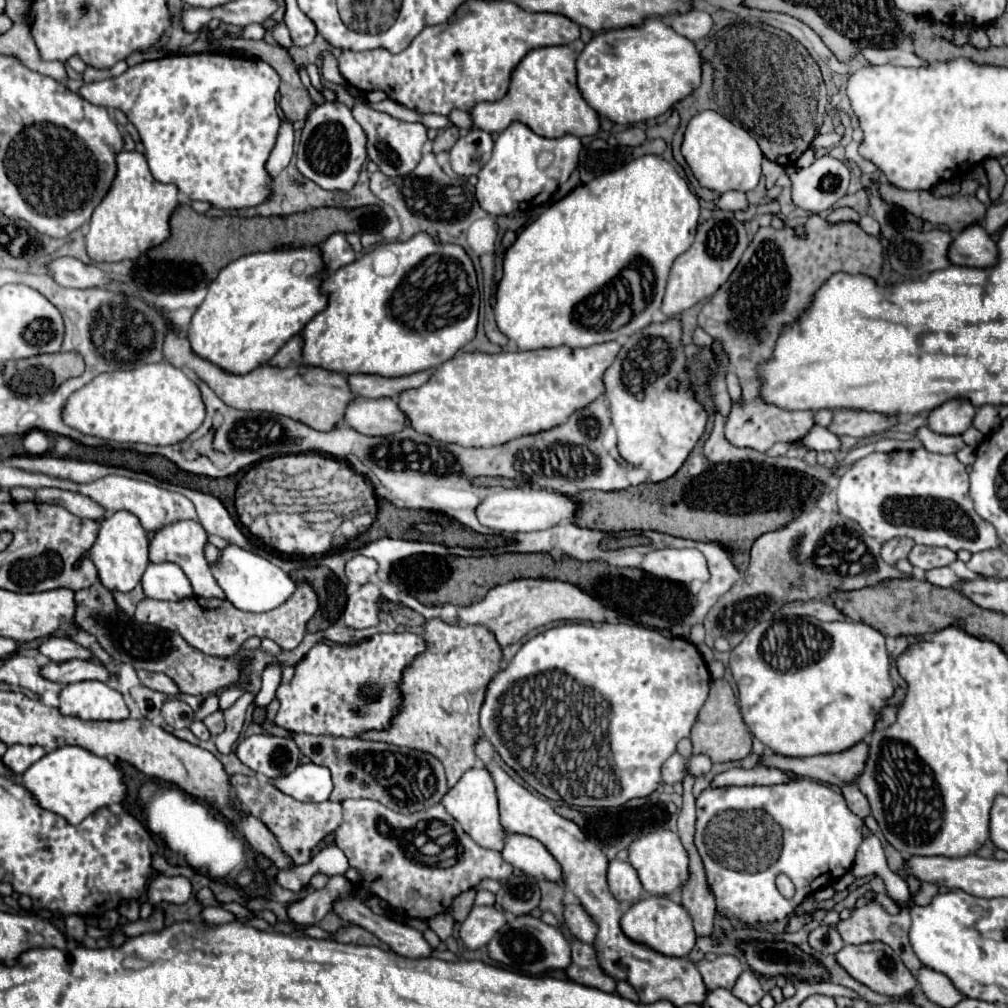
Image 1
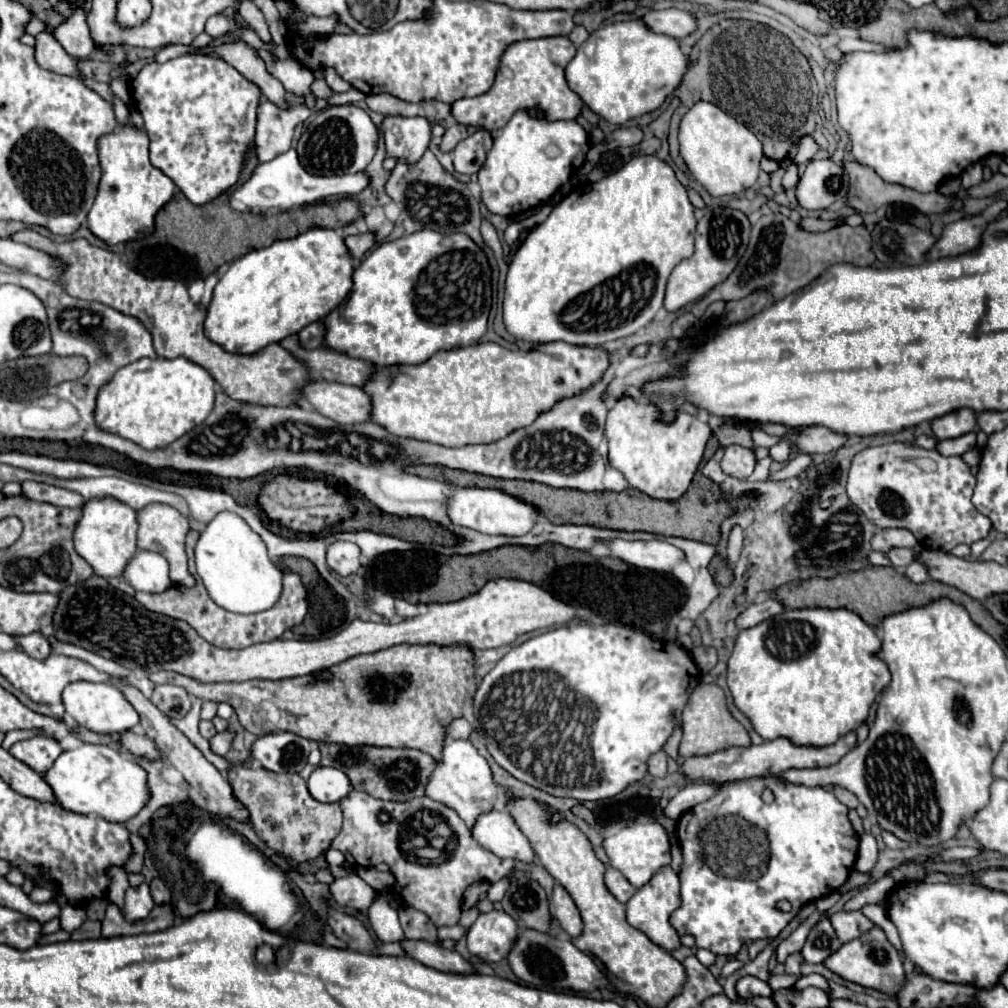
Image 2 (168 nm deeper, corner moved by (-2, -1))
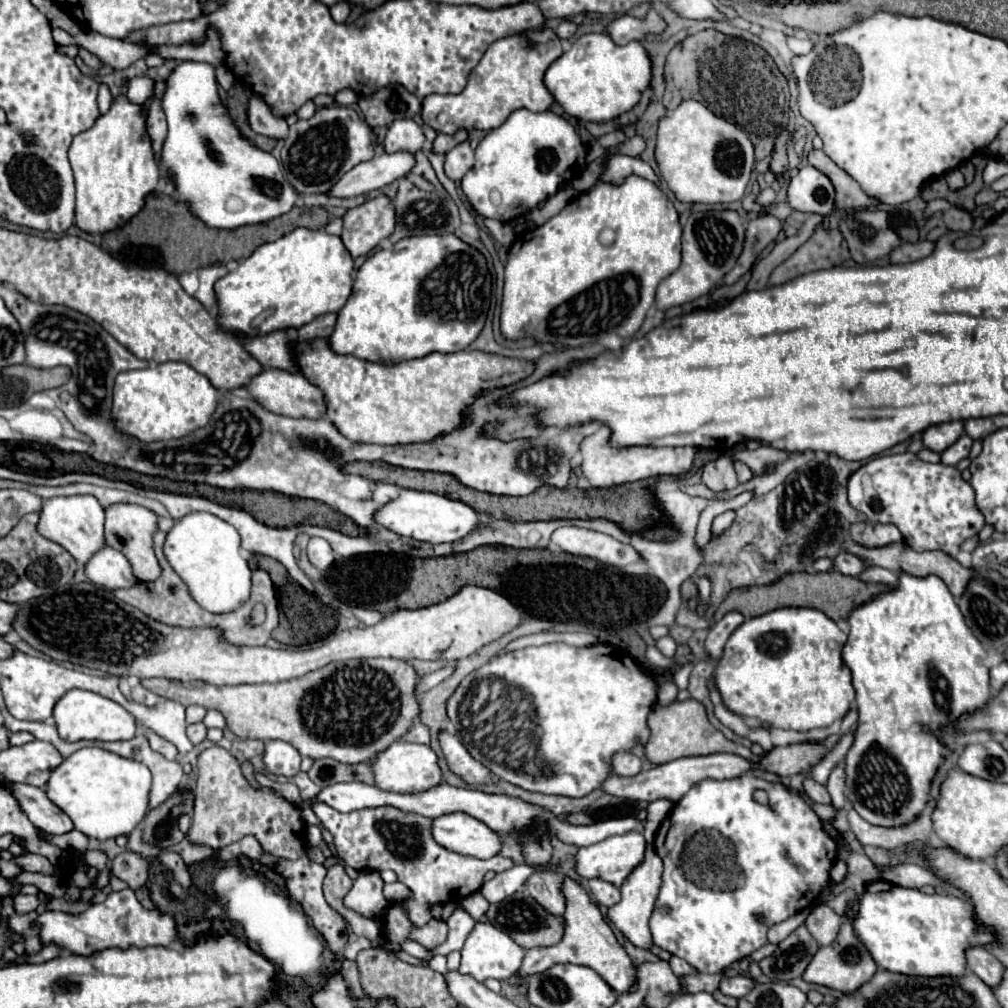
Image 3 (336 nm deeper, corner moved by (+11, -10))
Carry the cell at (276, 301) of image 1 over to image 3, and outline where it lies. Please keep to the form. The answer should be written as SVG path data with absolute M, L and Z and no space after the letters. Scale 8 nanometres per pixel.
M298 227L278 241L260 245L248 259L236 265L224 279L220 279L214 289L218 297L218 323L232 333L246 333L256 337L272 331L300 329L302 325L314 321L322 313L336 313L344 307L352 291L352 271L354 259L344 247L338 235L330 235L324 229L304 229Z

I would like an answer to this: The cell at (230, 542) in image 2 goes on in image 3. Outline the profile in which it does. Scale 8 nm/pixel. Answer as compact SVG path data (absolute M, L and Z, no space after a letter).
M188 513L174 521L164 541L164 555L170 567L186 581L192 597L206 611L226 613L234 611L250 595L250 567L240 547L238 531L214 517L212 513Z

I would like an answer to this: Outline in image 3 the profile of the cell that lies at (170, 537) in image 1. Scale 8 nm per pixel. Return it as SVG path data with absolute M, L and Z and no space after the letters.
M128 503L108 505L104 513L106 513L104 521L106 545L120 551L130 561L132 573L138 577L138 581L154 581L160 575L160 565L152 549L152 535L158 531L156 515L142 505L128 505Z

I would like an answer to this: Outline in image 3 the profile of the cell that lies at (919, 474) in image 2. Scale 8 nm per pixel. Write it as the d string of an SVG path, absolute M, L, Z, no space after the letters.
M900 453L900 455L882 455L874 457L866 465L862 465L856 473L852 473L848 481L848 501L854 509L862 511L870 523L892 523L900 529L906 545L912 549L942 549L944 553L956 557L960 545L978 535L980 529L986 525L984 515L980 513L974 501L974 489L968 481L962 479L956 467L948 465L934 465L924 463L914 453Z

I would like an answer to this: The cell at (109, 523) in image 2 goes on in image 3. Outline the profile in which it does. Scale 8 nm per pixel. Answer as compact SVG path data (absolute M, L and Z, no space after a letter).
M92 495L50 497L50 499L44 499L44 503L42 503L36 529L46 539L62 545L78 563L84 565L98 549L102 549L102 545L106 545L104 533L102 533L102 525L104 525L102 509L104 507Z

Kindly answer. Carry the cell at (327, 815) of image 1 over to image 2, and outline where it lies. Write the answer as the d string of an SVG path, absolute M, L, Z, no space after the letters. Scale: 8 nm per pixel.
M235 768L229 772L227 782L231 784L235 796L249 808L253 830L279 854L295 862L313 860L323 854L331 840L341 828L341 808L339 804L321 804L311 798L305 780L299 774L275 776L265 768Z

